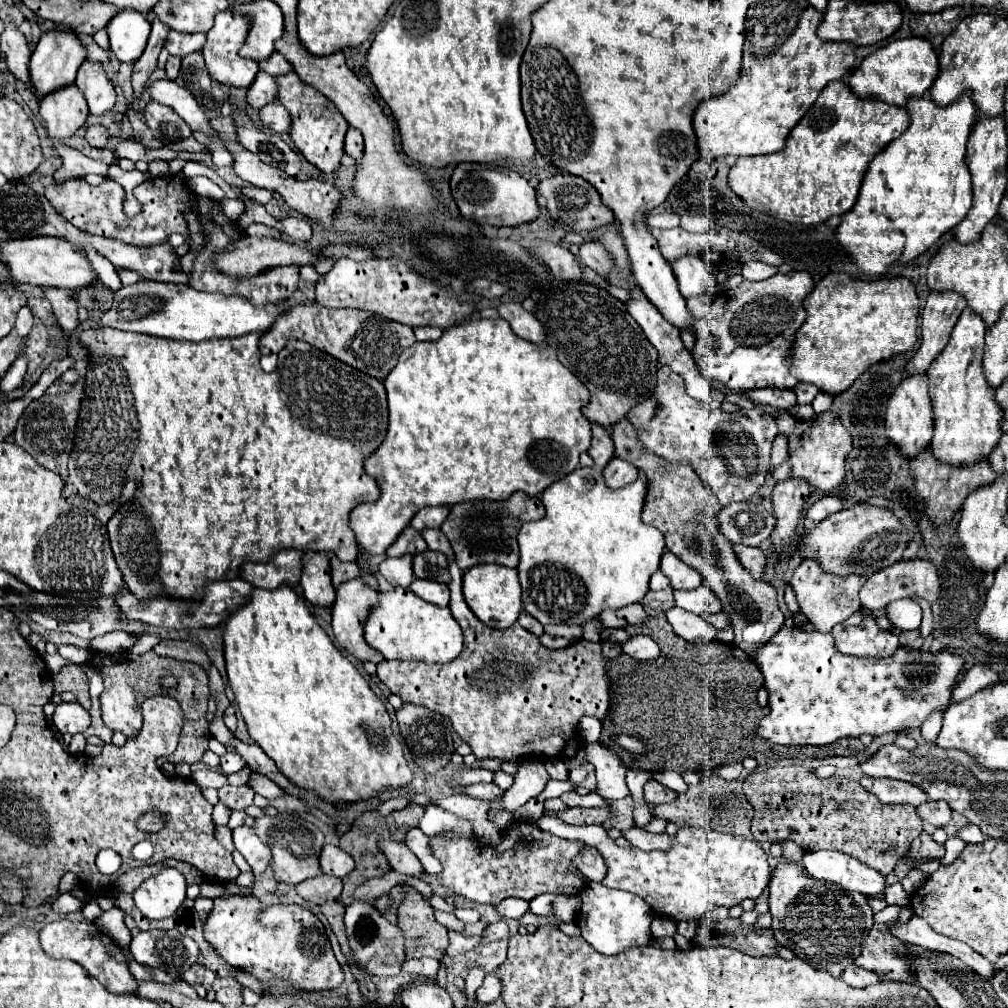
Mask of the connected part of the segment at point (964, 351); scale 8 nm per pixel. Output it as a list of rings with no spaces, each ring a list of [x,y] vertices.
[[[969,307],[961,313],[947,347],[929,367],[929,395],[933,399],[935,433],[931,449],[943,463],[975,463],[987,457],[1001,439],[1001,407],[993,399],[995,387],[989,387],[983,373],[983,345],[985,345],[985,321],[973,315]]]

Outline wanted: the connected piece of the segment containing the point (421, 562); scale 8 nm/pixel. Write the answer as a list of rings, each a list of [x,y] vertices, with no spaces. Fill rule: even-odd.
[[[423,551],[413,555],[413,573],[417,579],[431,579],[437,583],[449,583],[447,557],[439,551]]]

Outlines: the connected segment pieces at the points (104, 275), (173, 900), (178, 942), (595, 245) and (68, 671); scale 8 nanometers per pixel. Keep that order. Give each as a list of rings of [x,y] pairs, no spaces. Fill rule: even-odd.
[[[86,246],[84,251],[96,270],[99,281],[105,287],[118,291],[122,287],[122,283],[113,264],[90,246]]]
[[[165,867],[133,891],[137,909],[149,919],[165,919],[173,915],[185,899],[187,881],[181,871]]]
[[[139,931],[129,945],[137,963],[159,967],[175,979],[187,971],[199,955],[199,947],[193,939],[179,935],[177,931]]]
[[[589,241],[589,243],[583,243],[579,245],[579,251],[577,251],[577,257],[583,265],[591,267],[593,271],[597,271],[599,275],[607,275],[609,269],[613,267],[611,263],[611,257],[609,253],[605,251],[605,247],[599,243],[599,241]]]
[[[65,665],[57,675],[53,675],[53,687],[57,693],[71,691],[85,709],[91,707],[89,679],[81,665]]]

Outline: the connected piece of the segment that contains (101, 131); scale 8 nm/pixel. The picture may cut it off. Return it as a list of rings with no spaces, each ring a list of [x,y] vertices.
[[[95,123],[95,125],[89,125],[85,129],[85,139],[89,141],[91,147],[107,147],[109,135],[107,135],[107,129],[103,125]]]

